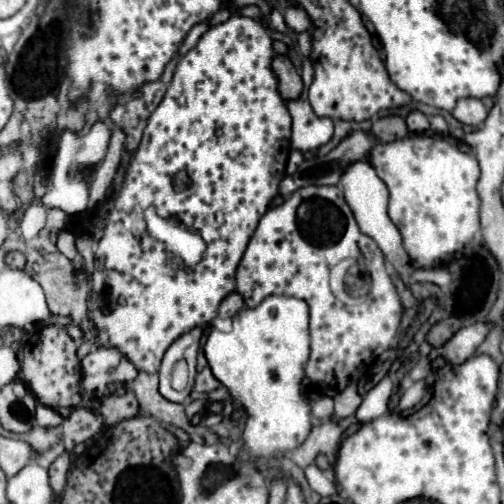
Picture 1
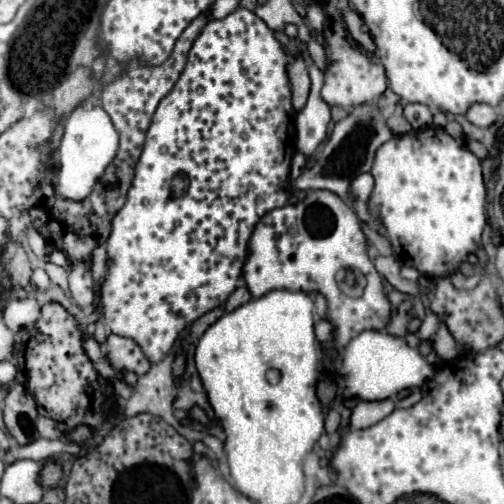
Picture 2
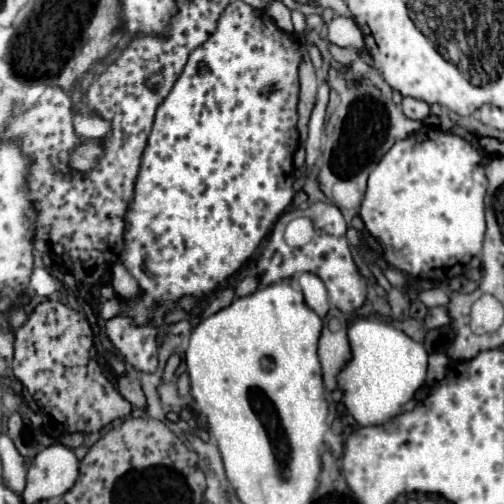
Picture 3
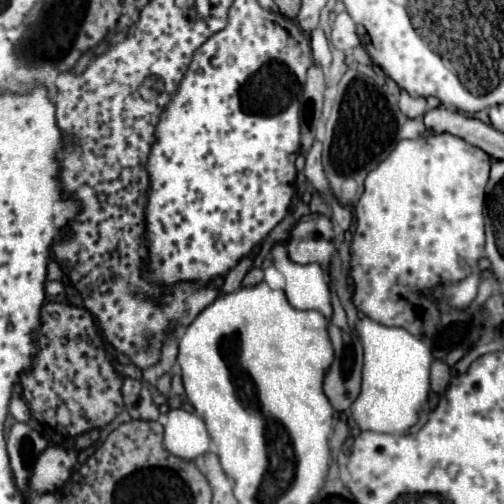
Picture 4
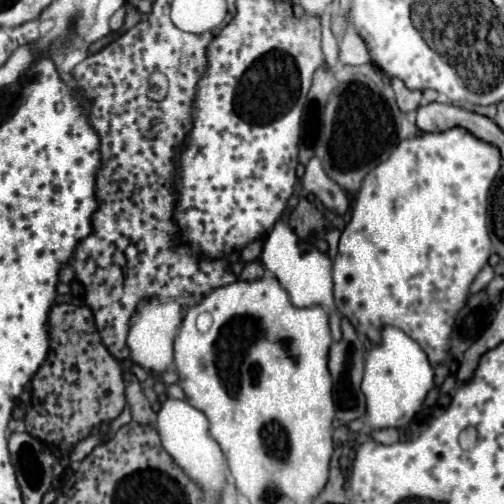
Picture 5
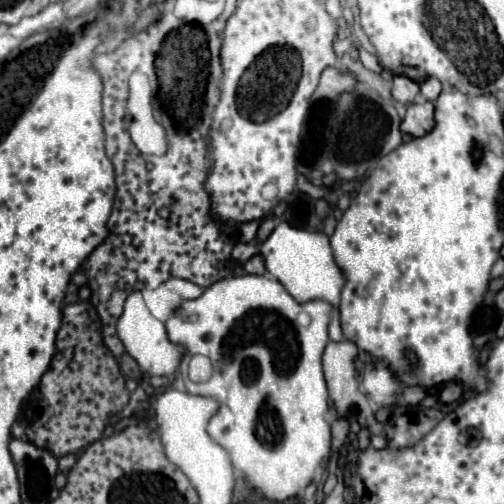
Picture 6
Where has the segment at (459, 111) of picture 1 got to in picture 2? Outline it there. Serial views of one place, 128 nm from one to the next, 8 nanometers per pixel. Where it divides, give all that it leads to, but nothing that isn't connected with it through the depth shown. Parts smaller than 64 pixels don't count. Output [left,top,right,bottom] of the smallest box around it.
[464,104,498,128]

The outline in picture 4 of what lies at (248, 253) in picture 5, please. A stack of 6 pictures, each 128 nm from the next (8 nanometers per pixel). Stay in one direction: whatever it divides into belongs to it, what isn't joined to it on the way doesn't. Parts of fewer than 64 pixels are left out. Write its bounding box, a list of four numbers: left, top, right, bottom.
[220,258,252,294]

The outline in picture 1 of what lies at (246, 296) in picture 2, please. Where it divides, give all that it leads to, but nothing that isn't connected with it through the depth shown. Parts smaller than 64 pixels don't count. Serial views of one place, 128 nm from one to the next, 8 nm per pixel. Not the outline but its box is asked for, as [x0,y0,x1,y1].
[218,292,244,318]

